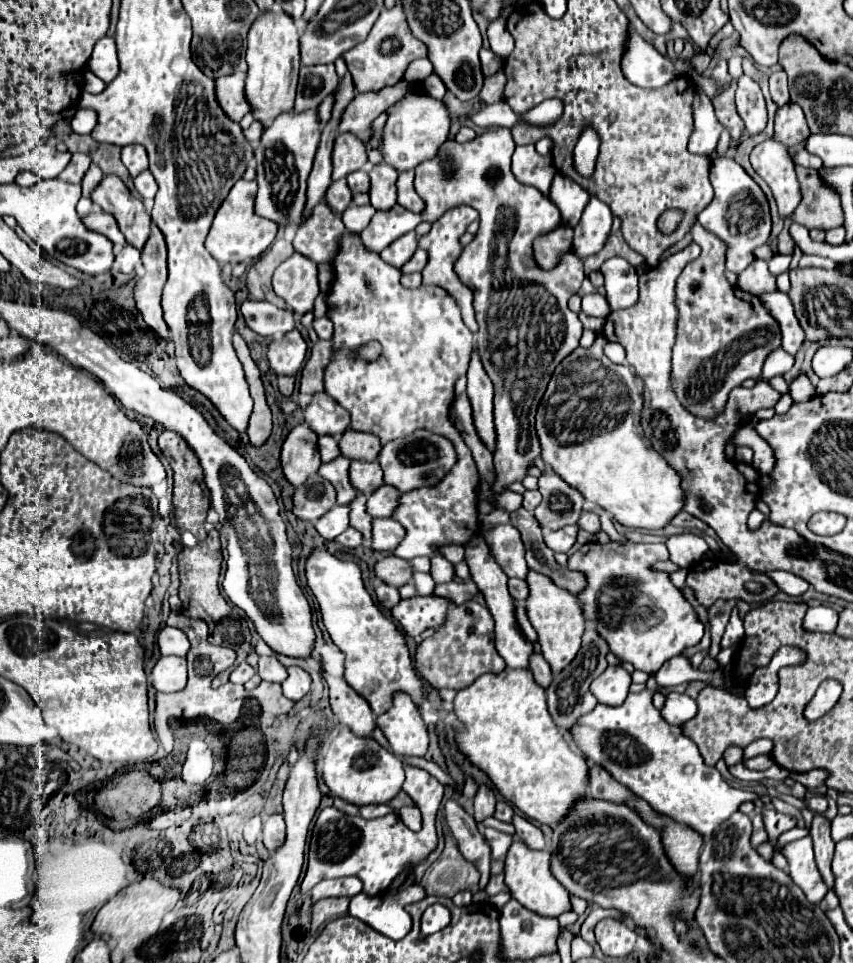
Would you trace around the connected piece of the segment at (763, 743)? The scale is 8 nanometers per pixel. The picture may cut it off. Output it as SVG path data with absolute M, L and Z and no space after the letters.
M759 738L745 748L745 758L753 758L759 754L769 754L773 750L773 742L769 738Z

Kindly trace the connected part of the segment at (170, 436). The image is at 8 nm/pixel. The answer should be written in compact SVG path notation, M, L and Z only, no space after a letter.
M163 432L159 436L159 448L163 452L163 456L169 460L173 474L175 474L175 488L173 488L173 506L175 506L175 518L177 518L177 526L191 530L197 538L203 538L205 530L205 516L209 510L209 494L207 494L207 486L203 486L203 470L199 466L199 458L195 458L195 452L187 446L187 442L183 442L183 438L175 432Z

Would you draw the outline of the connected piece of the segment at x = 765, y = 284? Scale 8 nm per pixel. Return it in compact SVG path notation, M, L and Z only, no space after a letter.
M755 258L751 266L738 275L738 287L750 294L765 294L765 292L775 292L775 276L769 272L767 262L761 258Z

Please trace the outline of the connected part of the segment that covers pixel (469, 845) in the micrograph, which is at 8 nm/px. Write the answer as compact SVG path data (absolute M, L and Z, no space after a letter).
M449 798L445 804L445 820L451 828L453 838L457 840L457 846L459 846L463 858L467 862L475 864L475 868L481 873L479 890L473 894L472 902L488 902L489 896L484 888L489 881L489 862L491 862L489 844L477 830L475 818L467 810L463 810L455 798Z

